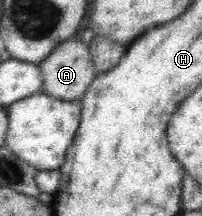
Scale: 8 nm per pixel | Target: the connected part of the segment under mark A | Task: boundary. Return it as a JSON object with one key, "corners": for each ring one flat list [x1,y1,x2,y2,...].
{"corners":[[75,38,60,42,47,59,37,63,37,68,41,75,40,93,66,101,79,101,96,75,89,48]]}

